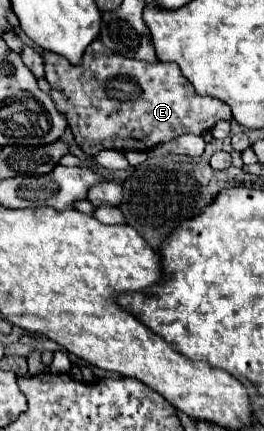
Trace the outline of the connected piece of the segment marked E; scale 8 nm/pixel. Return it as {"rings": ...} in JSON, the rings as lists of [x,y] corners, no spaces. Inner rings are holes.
{"rings":[[[94,40],[80,66],[72,66],[54,52],[44,52],[46,80],[52,86],[52,100],[66,116],[76,142],[88,156],[100,150],[152,150],[182,134],[202,134],[218,120],[232,120],[230,106],[212,96],[196,94],[174,62],[140,62],[110,54],[108,48]]]}

